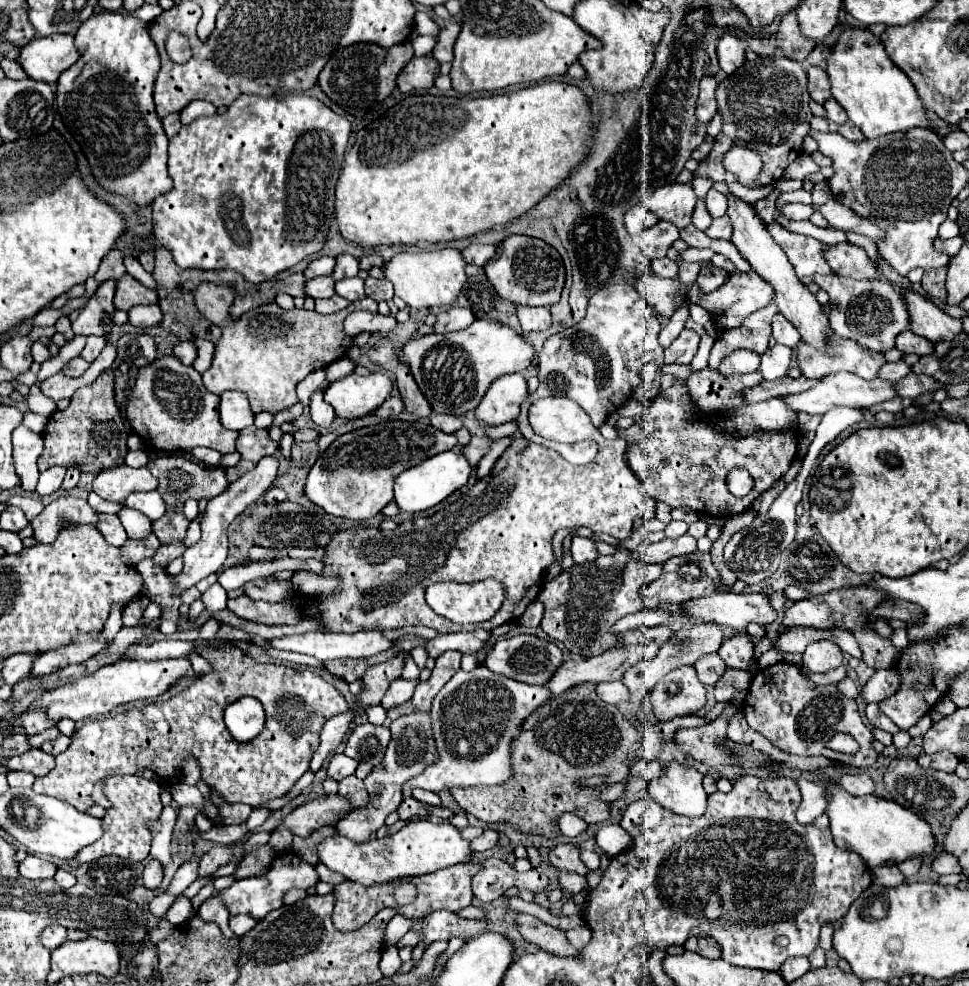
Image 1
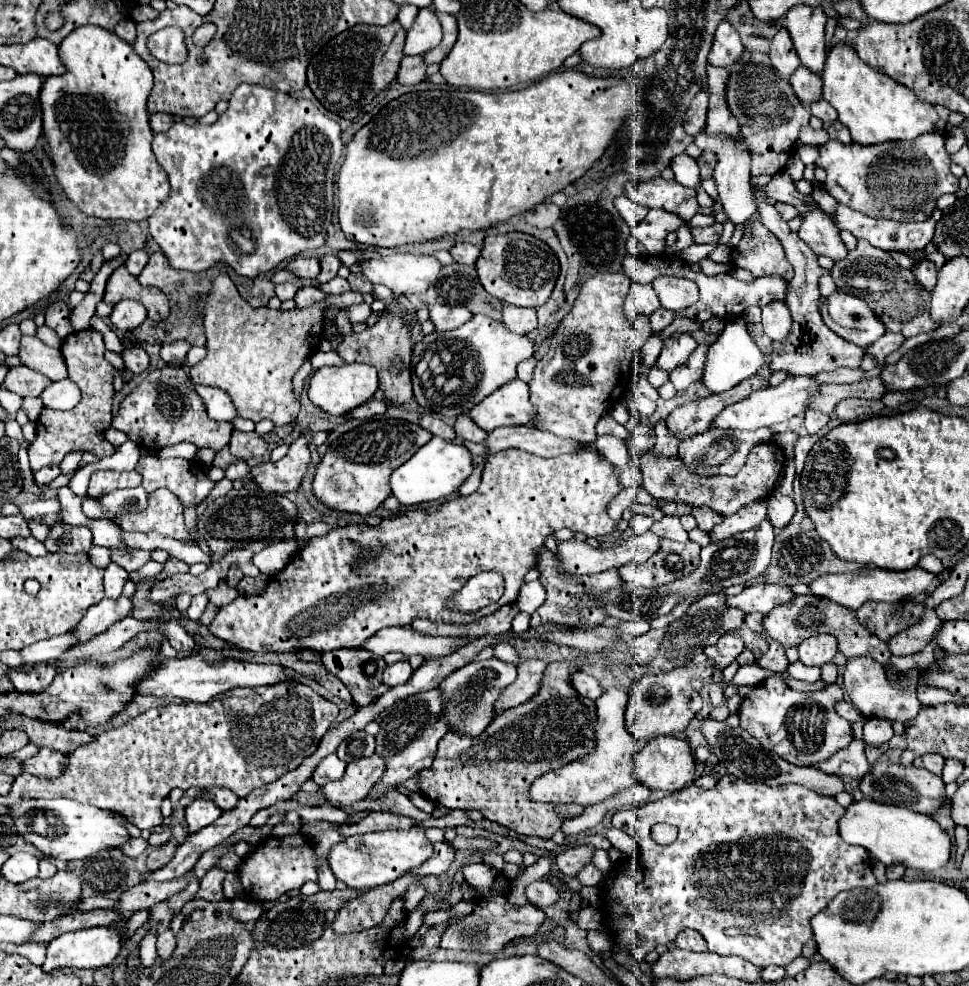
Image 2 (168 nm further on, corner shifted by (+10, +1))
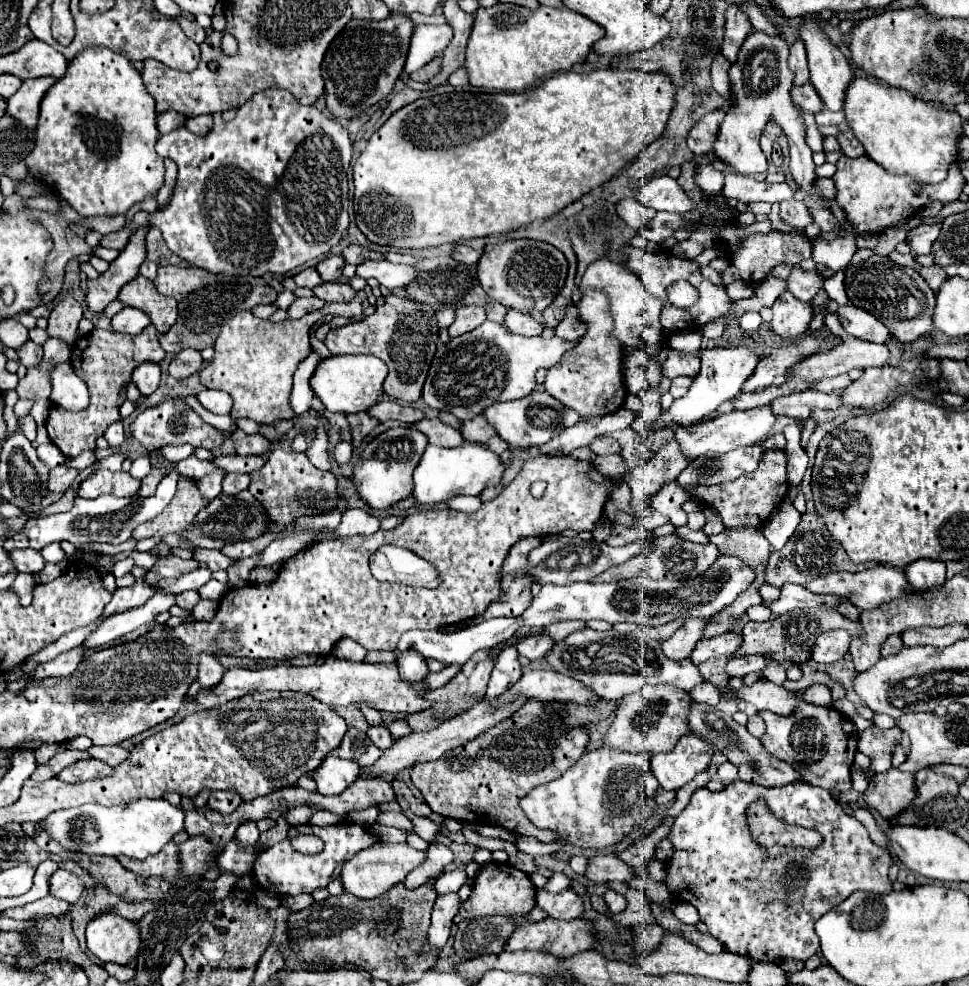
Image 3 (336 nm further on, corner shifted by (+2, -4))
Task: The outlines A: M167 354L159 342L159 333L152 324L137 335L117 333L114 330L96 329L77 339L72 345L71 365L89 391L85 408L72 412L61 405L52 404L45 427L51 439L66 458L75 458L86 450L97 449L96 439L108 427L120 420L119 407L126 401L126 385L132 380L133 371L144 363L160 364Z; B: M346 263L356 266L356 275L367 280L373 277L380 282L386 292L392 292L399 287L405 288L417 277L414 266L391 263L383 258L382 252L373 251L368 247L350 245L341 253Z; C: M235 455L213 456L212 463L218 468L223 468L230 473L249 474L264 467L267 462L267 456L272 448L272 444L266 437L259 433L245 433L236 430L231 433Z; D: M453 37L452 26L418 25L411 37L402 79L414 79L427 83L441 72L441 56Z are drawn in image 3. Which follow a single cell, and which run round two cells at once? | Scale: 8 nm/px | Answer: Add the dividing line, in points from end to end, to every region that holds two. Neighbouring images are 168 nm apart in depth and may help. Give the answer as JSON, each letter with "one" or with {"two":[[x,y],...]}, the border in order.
{"A":"one","B":{"two":[[383,258],[366,259],[356,266]]},"C":{"two":[[236,454],[252,454],[267,455]]},"D":{"two":[[440,57],[436,56],[417,68],[409,77]]}}

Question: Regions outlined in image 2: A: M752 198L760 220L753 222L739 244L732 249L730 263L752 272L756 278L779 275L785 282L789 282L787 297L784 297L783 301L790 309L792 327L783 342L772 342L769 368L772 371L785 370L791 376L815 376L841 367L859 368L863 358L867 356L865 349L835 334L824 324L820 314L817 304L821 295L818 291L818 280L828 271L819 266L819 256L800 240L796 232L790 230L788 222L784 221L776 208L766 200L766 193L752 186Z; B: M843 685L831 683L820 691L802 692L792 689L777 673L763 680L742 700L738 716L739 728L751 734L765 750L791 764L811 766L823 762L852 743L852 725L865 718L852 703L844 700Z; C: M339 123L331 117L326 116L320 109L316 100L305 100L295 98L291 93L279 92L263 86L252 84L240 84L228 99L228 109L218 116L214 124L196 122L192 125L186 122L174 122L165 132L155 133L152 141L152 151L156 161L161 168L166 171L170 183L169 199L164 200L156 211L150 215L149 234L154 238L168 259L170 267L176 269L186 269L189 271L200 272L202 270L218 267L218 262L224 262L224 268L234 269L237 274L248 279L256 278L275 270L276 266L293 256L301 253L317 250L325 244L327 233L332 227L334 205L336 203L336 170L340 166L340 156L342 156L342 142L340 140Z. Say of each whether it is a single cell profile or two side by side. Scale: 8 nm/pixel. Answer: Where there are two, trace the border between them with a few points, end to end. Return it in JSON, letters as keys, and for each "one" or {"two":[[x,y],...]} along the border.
{"A":{"two":[[759,220],[779,240],[786,258],[791,264],[792,276],[789,283]]},"B":{"two":[[843,699],[835,706],[835,711],[851,725]]},"C":"one"}

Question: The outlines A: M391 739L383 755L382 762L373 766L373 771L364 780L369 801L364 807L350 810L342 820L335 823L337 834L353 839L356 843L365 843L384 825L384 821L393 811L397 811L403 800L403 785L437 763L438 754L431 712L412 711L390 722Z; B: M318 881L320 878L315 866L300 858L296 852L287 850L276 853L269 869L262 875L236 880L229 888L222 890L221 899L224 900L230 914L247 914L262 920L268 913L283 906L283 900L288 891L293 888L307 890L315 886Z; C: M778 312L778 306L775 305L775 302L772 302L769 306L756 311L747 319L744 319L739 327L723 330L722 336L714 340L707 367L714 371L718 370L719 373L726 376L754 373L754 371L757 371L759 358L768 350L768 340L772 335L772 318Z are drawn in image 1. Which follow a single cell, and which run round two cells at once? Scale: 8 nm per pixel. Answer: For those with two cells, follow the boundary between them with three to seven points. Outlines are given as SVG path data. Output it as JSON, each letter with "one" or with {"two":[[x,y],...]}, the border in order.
{"A":"one","B":"one","C":{"two":[[761,355],[750,350],[736,349],[716,369]]}}

